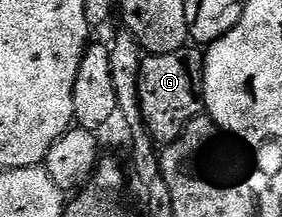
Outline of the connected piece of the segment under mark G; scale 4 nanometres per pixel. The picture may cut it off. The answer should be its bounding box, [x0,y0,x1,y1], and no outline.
[138,50,199,144]

